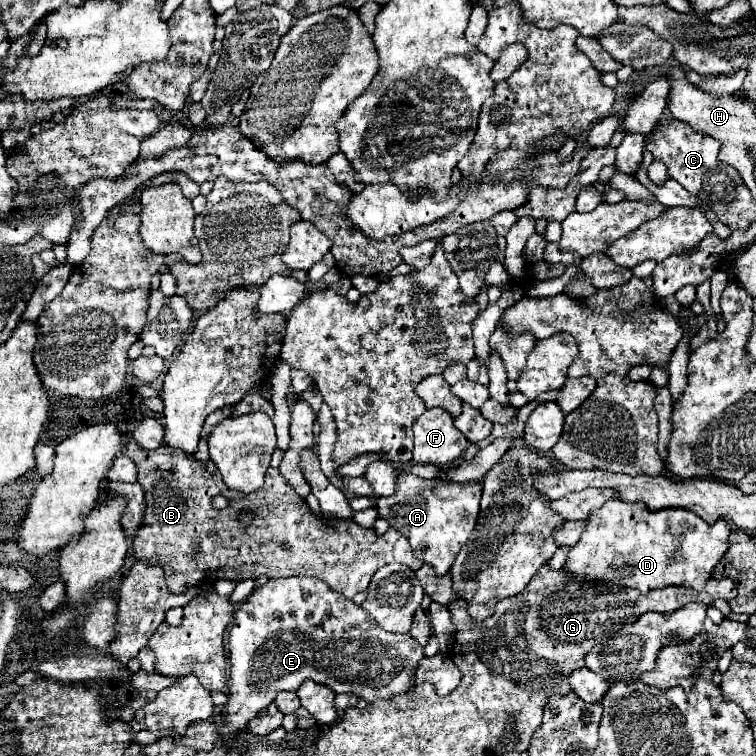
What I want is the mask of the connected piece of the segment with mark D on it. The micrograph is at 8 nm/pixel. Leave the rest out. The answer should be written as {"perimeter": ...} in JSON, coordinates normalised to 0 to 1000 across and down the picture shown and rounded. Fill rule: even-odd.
{"perimeter":[[[802,663],[775,684],[767,716],[754,724],[746,753],[759,766],[810,769],[844,779],[849,787],[886,774],[929,782],[947,745],[963,729],[966,697],[960,689],[937,694],[921,679],[905,673],[873,673],[860,679],[849,665]]]}

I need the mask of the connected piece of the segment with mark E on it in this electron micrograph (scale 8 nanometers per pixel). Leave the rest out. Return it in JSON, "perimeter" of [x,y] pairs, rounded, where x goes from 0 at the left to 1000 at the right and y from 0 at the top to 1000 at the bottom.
{"perimeter":[[[381,763],[365,769],[357,766],[315,800],[302,843],[302,869],[302,930],[296,933],[294,962],[288,967],[296,991],[304,991],[312,970],[323,967],[344,940],[362,930],[368,914],[392,914],[397,903],[407,898],[437,909],[442,917],[474,919],[484,930],[542,917],[548,911],[545,896],[550,890],[550,880],[561,869],[561,856],[540,837],[508,835],[476,800],[458,792],[452,784],[439,782],[426,766]]]}

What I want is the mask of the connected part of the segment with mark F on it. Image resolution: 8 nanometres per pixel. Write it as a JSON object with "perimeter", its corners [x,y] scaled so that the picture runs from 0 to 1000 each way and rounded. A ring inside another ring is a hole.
{"perimeter":[[[563,541],[558,552],[548,560],[548,610],[550,612],[571,612],[579,618],[590,618],[614,602],[619,591],[619,581],[601,565],[601,557],[587,541]]]}

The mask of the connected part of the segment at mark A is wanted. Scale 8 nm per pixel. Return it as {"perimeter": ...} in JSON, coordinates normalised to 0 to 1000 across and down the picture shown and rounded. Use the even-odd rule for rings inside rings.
{"perimeter":[[[526,628],[524,652],[519,657],[500,657],[497,676],[503,687],[511,687],[516,697],[526,700],[545,721],[548,737],[574,750],[577,761],[593,758],[608,721],[619,716],[627,702],[632,671],[638,657],[638,639],[595,639],[585,634],[556,634],[550,628]]]}

